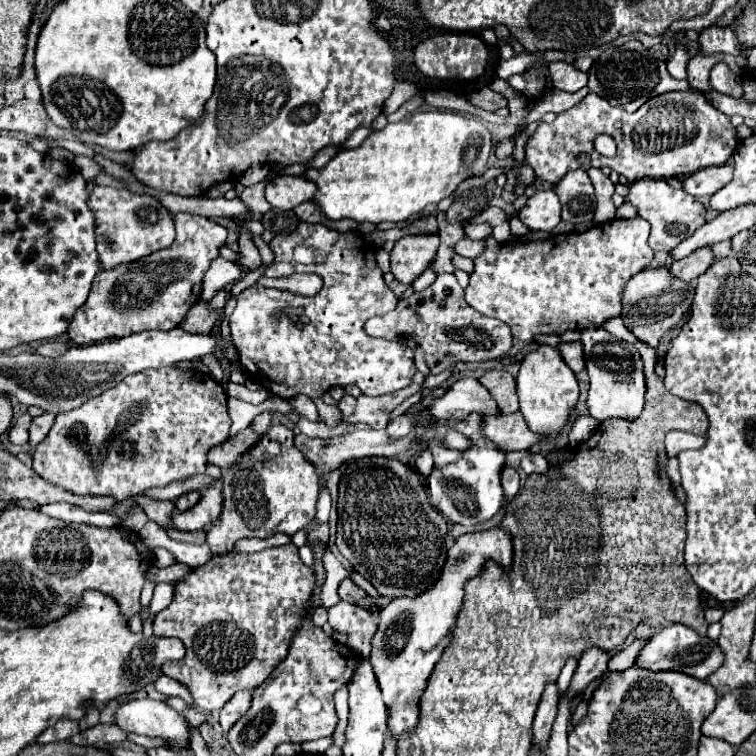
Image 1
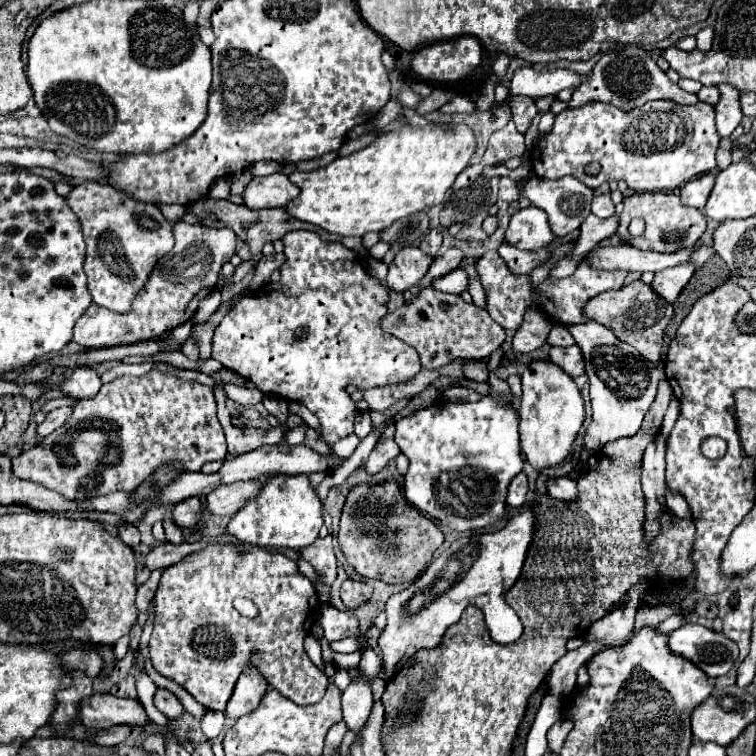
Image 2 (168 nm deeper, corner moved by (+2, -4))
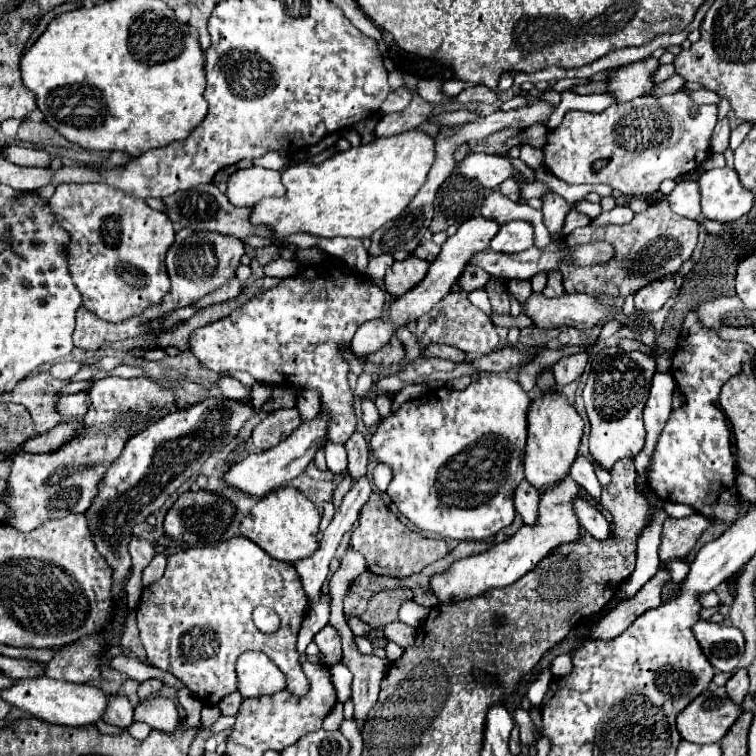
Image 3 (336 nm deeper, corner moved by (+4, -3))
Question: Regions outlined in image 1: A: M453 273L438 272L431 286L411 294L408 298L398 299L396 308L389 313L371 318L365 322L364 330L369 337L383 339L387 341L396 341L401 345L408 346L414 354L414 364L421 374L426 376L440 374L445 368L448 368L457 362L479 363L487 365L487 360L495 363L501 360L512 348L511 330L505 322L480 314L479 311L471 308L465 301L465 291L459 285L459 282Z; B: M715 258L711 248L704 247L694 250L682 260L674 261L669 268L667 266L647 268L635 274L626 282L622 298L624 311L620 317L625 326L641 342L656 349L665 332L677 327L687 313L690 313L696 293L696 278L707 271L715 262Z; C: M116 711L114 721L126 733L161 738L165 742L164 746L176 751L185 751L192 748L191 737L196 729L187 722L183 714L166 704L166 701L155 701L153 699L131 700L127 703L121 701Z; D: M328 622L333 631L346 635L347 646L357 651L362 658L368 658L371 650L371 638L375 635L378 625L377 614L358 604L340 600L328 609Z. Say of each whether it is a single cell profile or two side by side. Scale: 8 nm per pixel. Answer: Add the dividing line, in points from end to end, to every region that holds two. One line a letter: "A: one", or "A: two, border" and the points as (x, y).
A: one
B: two, border (669, 268), (679, 279), (694, 283)
C: one
D: one

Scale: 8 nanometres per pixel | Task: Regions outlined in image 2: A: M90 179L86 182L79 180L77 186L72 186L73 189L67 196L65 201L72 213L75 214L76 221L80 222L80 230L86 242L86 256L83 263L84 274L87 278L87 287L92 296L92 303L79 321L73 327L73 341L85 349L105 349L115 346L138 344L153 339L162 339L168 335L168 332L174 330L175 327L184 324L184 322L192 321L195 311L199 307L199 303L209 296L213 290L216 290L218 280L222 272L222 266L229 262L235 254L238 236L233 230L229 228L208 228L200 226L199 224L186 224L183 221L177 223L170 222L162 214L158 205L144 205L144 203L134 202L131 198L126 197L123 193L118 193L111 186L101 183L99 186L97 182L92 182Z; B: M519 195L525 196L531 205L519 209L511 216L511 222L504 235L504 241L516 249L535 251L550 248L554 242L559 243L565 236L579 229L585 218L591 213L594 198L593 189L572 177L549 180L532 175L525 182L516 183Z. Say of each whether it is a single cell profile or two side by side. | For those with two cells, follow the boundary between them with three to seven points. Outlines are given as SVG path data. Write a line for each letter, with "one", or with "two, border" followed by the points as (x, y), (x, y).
A: two, border (174, 223), (172, 246), (157, 261), (145, 286), (127, 311), (115, 312), (92, 303)
B: two, border (531, 205), (539, 207), (546, 214), (547, 225), (550, 228), (554, 241)

